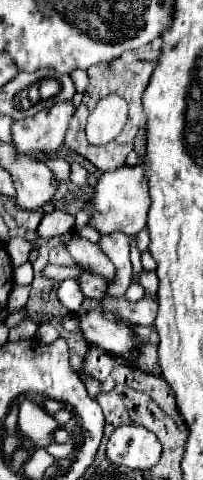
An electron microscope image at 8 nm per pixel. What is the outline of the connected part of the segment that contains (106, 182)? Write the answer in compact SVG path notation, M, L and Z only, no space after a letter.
M123 166L113 172L103 172L95 184L91 184L89 206L93 210L89 224L97 228L101 234L123 232L127 236L135 236L147 224L147 212L151 206L149 196L149 182L145 176L145 168L137 166Z

